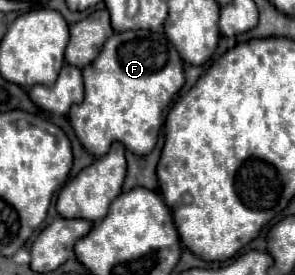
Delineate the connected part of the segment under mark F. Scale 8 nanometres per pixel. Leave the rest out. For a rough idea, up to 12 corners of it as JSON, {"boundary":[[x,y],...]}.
{"boundary":[[123,31],[83,69],[81,145],[153,151],[183,87],[163,31]]}

